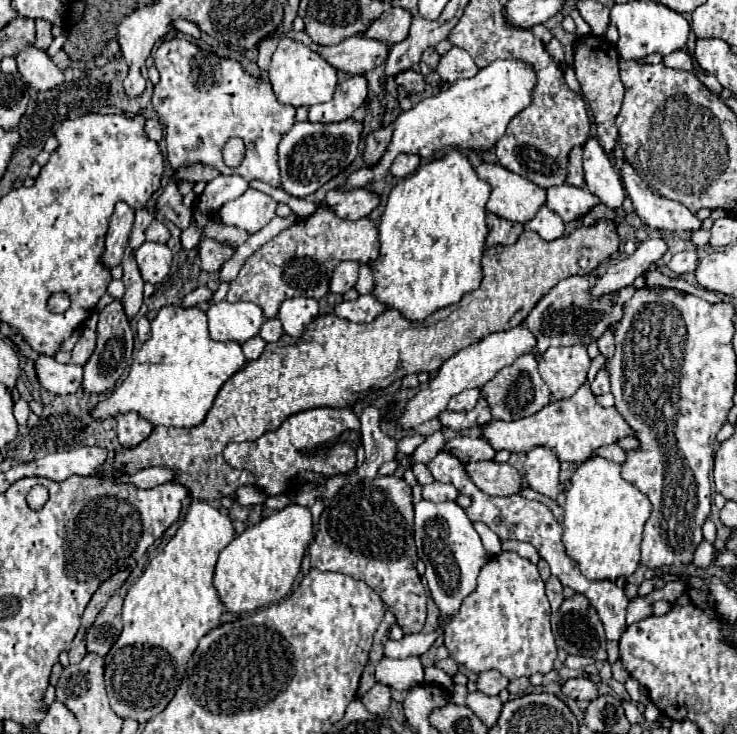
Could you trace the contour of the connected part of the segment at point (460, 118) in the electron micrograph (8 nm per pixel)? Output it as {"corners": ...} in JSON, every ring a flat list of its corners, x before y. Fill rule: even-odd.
{"corners":[[495,60,487,68,479,70,477,76,453,82,441,94,421,100,409,112,401,112,395,118,393,140,385,156,375,166,353,172,347,178,347,184,341,188,361,188,367,182,383,180,389,174,391,162,401,152,431,156,435,150,441,150,445,146,477,150,491,148,505,134,509,120,513,120,517,112,525,110,531,104,535,84,537,76,533,72,533,66,525,64,523,60]]}

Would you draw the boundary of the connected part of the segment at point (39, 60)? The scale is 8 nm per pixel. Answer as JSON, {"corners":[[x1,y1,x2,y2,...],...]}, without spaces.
{"corners":[[29,46,25,48,25,52,19,52,15,60,19,74,33,90,51,90,63,82,61,70,53,64,45,50]]}

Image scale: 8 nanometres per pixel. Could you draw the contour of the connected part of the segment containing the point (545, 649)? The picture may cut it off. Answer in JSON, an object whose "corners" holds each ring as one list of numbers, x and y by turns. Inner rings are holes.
{"corners":[[501,552,499,556,491,556,487,566,481,568,477,590,463,600,459,614,445,626,445,646,451,658,477,674,499,670,509,680,535,672,547,674,553,670,557,658,549,616,545,582,537,566,517,552]]}

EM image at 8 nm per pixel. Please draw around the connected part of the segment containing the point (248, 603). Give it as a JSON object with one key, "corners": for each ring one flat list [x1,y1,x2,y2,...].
{"corners":[[295,504,279,510,255,526,249,526,227,548,223,548,215,566,213,586,225,606,225,612,253,612,261,606,283,600,293,588,311,538,311,512,309,508]]}

